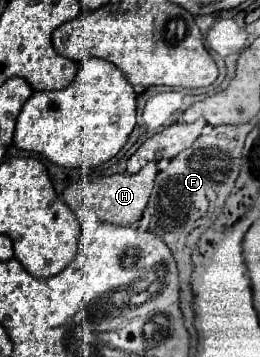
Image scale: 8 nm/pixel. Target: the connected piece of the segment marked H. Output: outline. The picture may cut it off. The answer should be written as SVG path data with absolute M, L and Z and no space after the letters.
M148 162L140 172L136 174L114 174L96 178L91 182L80 181L71 184L63 192L63 199L76 214L77 220L84 228L84 218L96 215L102 222L114 222L114 224L134 224L142 218L142 212L146 208L148 196L152 192L152 184L156 178L156 162Z

